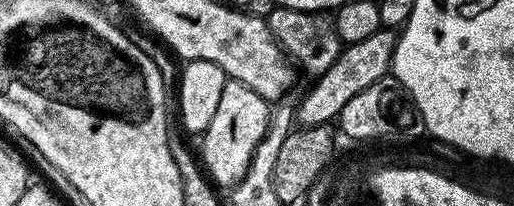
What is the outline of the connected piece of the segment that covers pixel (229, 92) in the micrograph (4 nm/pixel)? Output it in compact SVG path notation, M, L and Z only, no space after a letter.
M232 79L226 80L223 95L219 95L219 107L215 107L215 116L211 118L211 123L200 138L201 153L199 149L204 172L218 186L232 187L241 181L253 158L255 147L259 145L267 131L270 112L270 102L255 95L251 87Z

